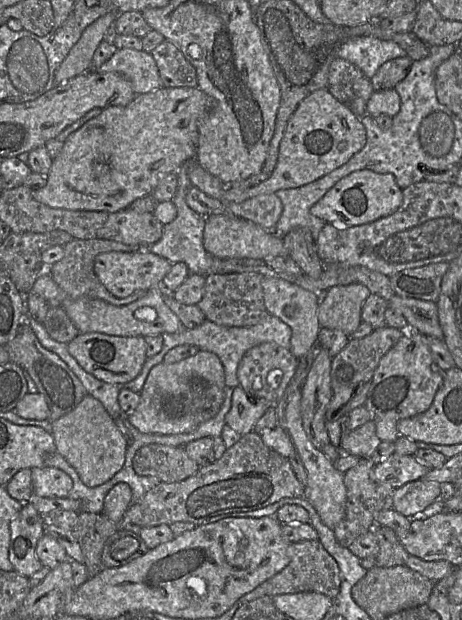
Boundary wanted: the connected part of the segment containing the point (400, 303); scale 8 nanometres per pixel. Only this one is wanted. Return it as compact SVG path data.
M395 294L388 307L399 311L407 320L409 329L425 336L443 339L443 331L438 319L437 302L408 298Z

